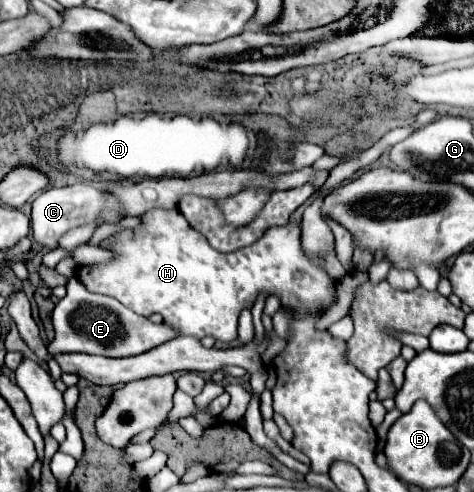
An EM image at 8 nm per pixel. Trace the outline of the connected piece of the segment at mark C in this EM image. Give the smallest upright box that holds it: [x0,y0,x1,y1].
[31,183,123,249]

